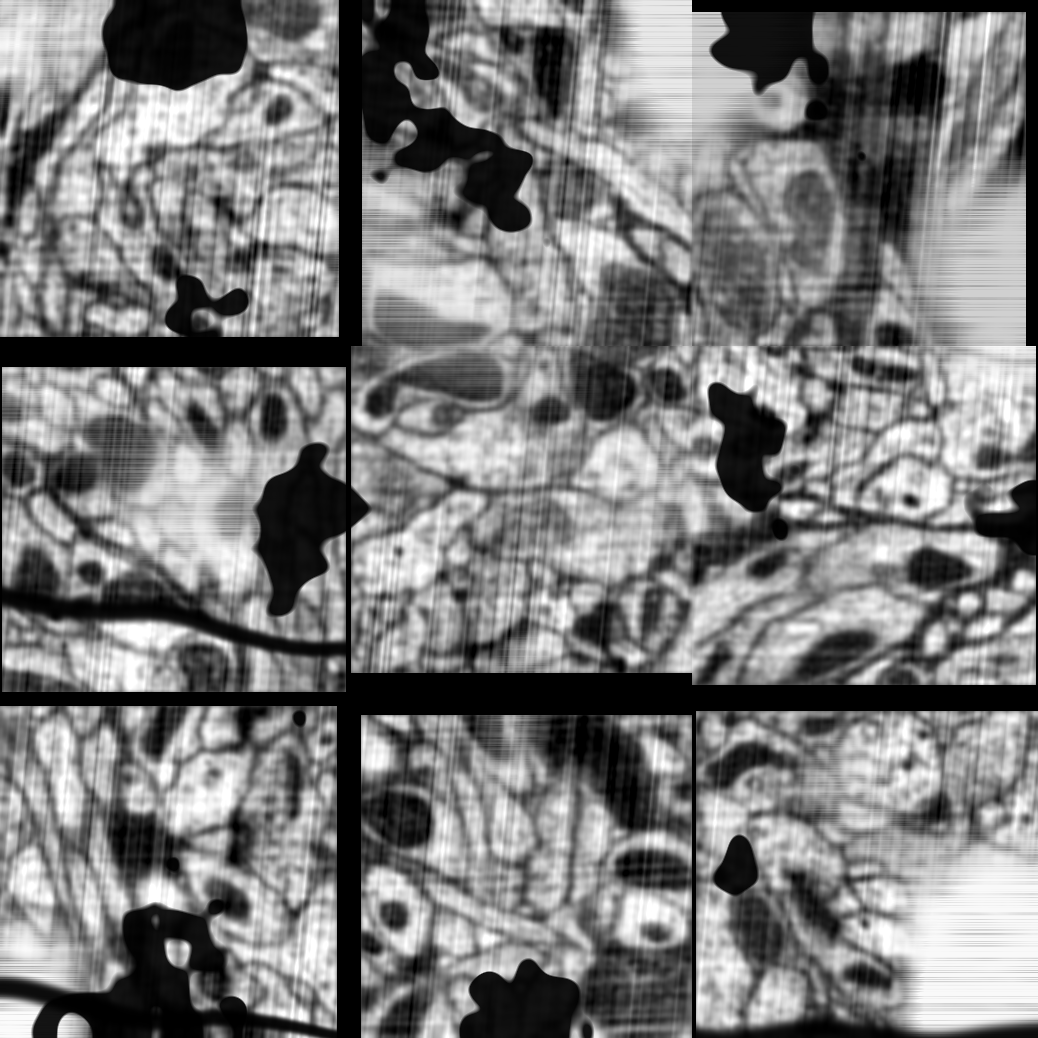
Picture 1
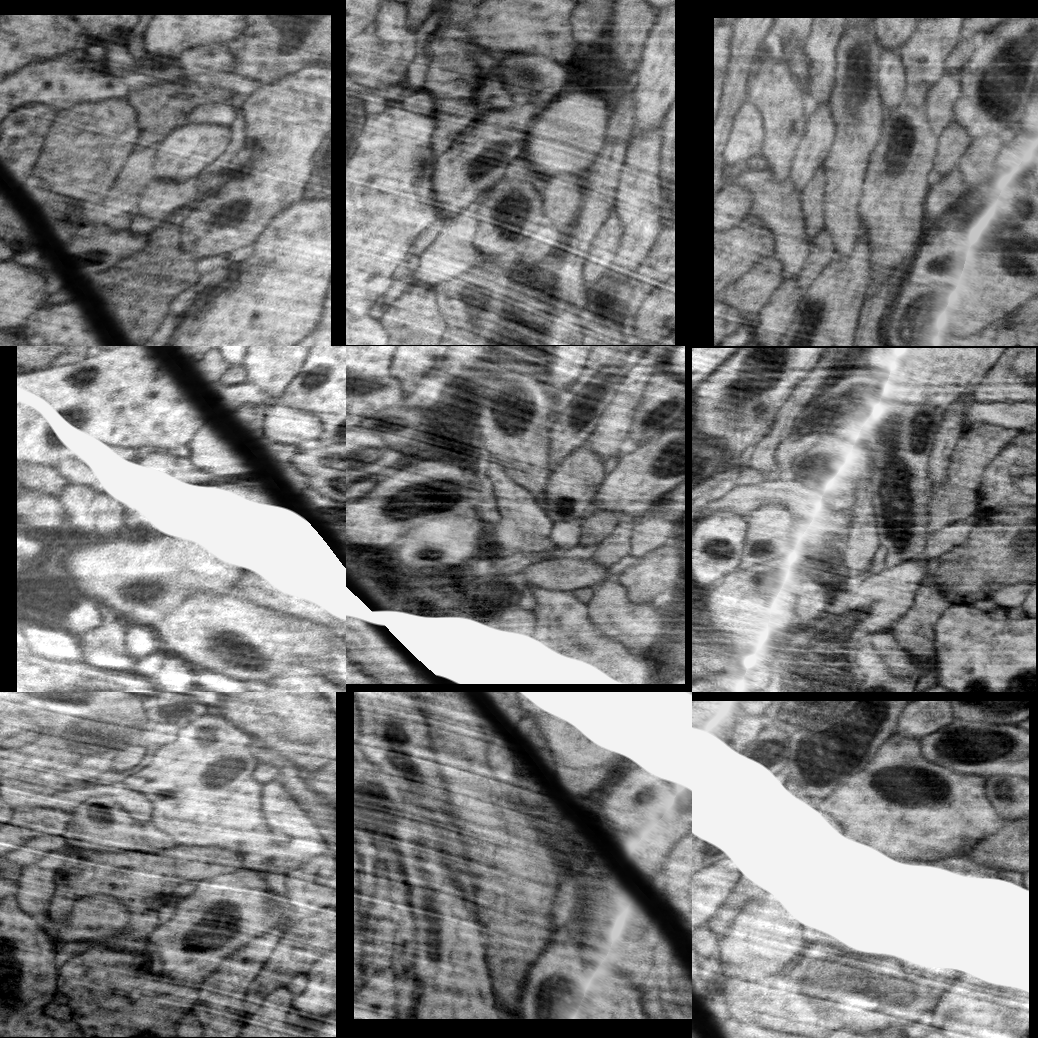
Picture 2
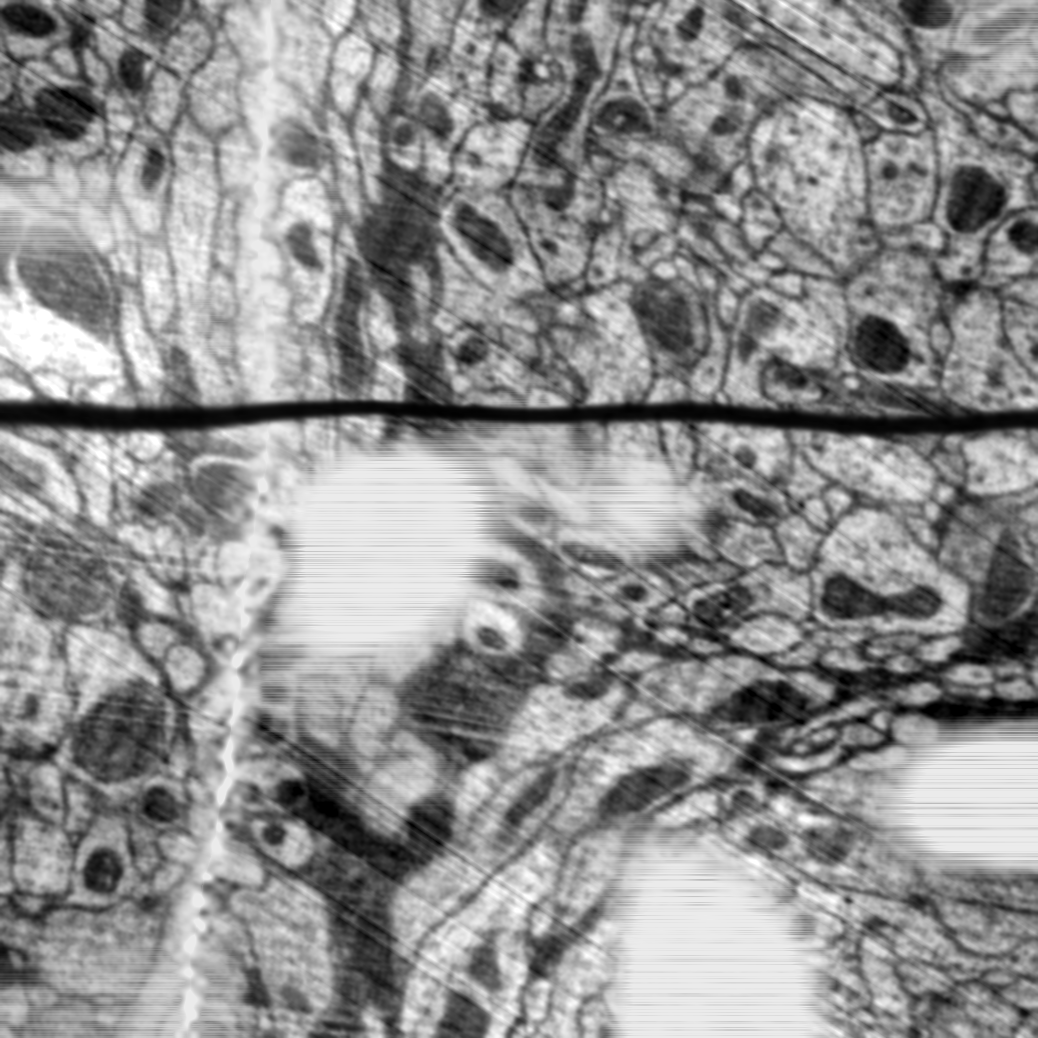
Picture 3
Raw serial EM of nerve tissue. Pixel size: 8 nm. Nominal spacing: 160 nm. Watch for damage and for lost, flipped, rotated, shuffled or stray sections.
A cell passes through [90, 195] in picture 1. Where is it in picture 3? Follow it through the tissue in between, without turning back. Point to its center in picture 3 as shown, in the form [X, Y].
[587, 966]

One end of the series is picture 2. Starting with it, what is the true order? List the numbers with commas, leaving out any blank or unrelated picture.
2, 1, 3

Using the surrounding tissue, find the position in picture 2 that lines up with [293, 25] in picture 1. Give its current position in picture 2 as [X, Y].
[90, 748]

